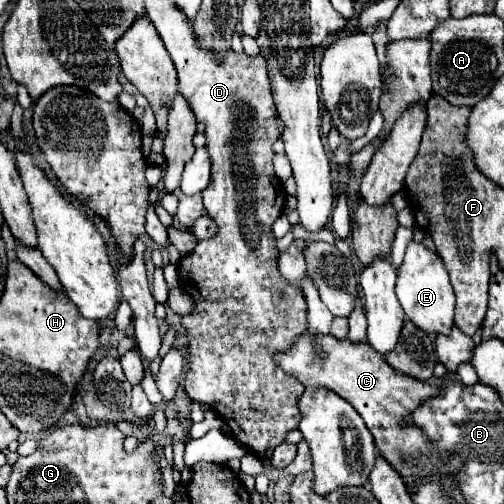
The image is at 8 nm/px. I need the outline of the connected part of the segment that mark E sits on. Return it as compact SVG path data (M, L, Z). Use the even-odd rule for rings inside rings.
M412 240L406 248L404 262L398 268L396 296L406 312L406 318L412 320L418 328L436 334L450 332L454 324L454 290L450 284L450 276L442 258L434 250L428 250L422 242Z

